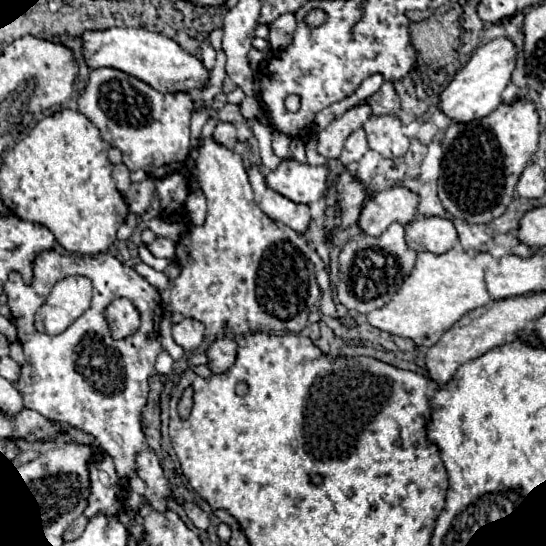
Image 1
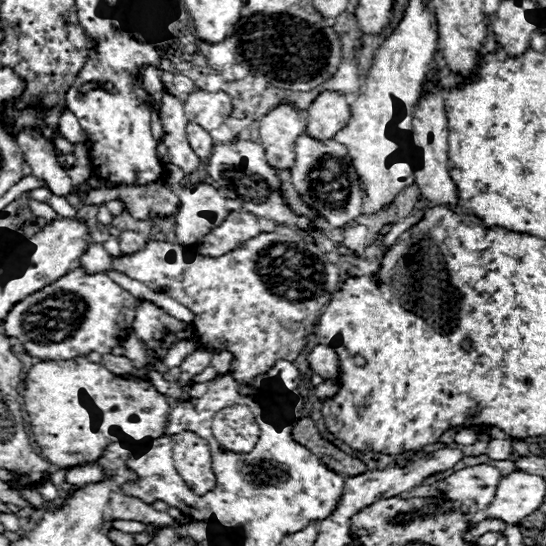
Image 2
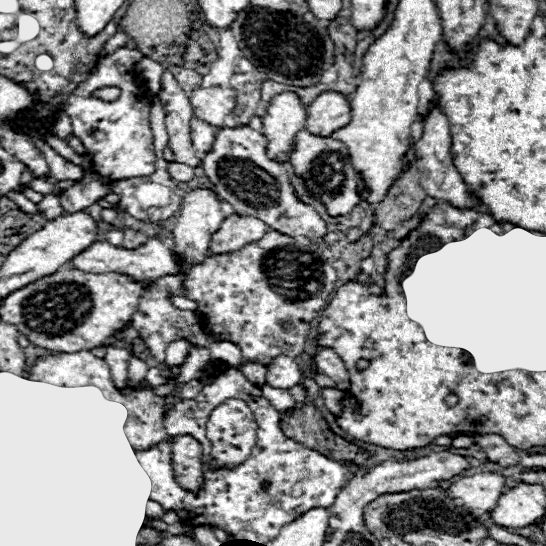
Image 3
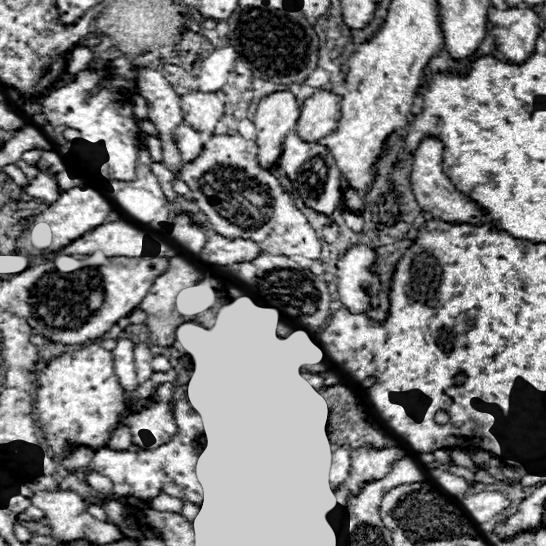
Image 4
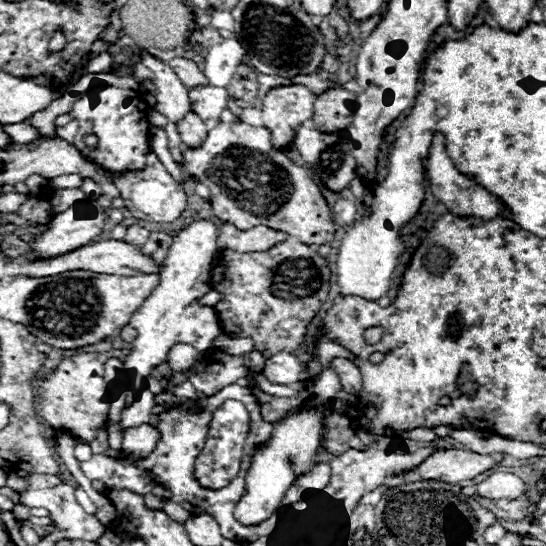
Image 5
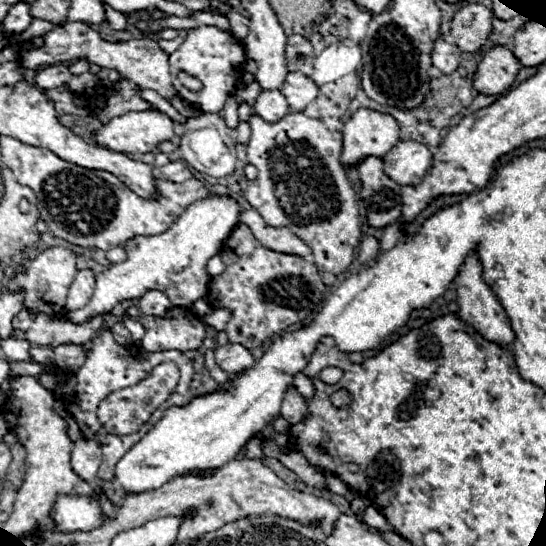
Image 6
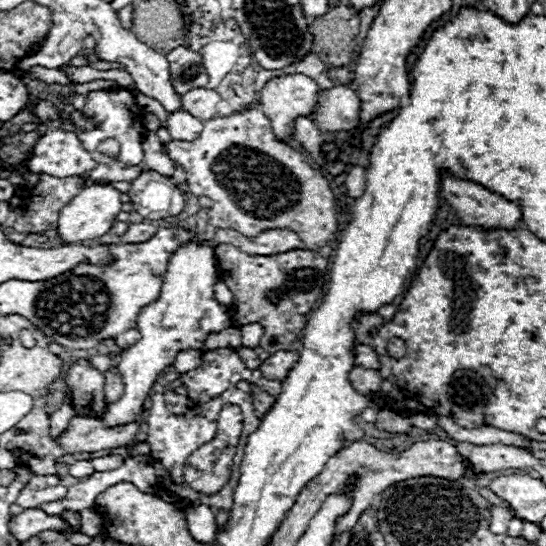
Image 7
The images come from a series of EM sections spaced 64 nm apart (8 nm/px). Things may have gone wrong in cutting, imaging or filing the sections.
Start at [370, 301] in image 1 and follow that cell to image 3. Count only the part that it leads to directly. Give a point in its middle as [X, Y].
[324, 163]

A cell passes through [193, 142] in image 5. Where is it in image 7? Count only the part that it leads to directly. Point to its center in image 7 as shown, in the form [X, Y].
[182, 125]

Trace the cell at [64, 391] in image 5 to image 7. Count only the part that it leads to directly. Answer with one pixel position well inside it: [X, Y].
[86, 384]

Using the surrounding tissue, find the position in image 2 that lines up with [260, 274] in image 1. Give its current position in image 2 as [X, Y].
[268, 286]

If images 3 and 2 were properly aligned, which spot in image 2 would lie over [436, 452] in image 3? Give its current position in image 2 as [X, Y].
[435, 448]

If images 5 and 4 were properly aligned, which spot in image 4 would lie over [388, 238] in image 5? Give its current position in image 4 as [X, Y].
[379, 253]

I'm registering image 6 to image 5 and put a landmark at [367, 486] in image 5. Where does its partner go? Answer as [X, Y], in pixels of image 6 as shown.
[249, 504]

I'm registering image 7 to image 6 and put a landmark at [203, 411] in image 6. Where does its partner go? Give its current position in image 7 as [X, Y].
[281, 428]

